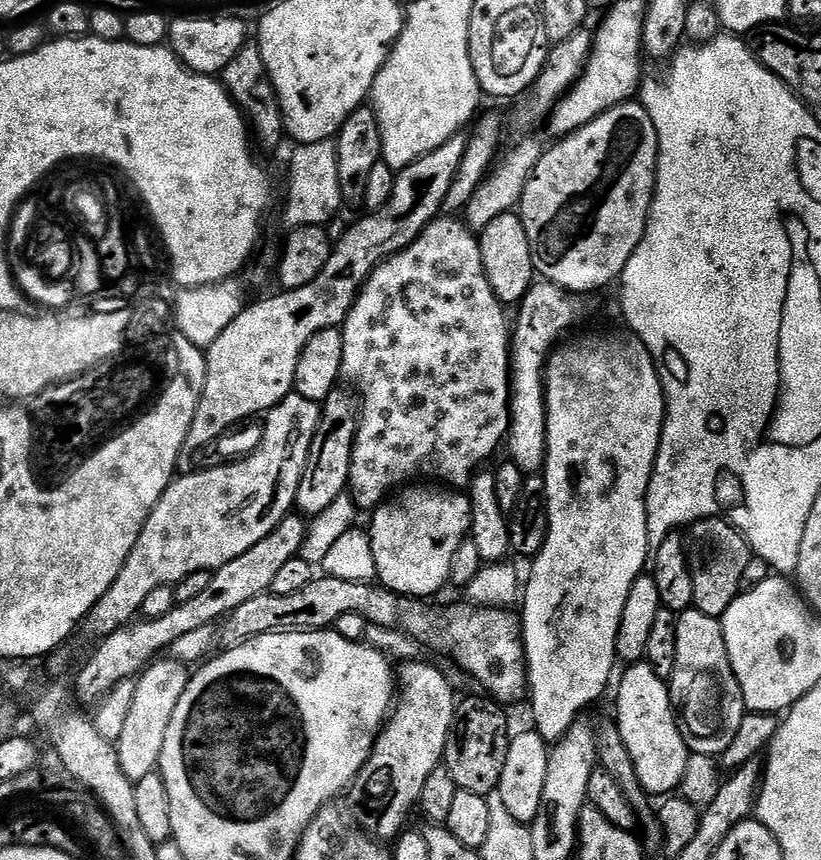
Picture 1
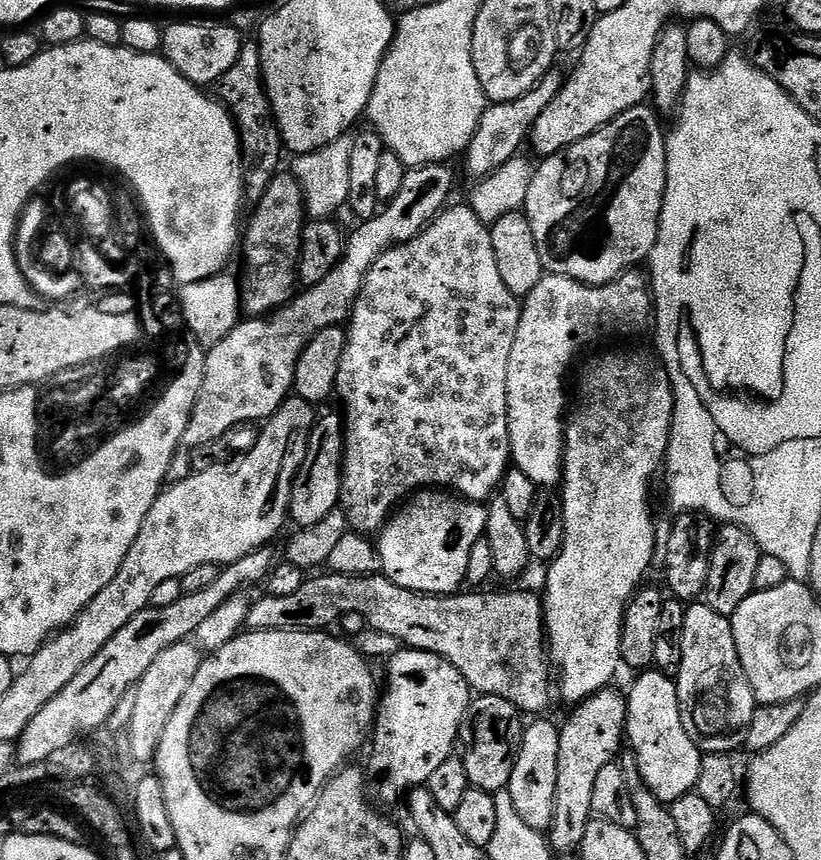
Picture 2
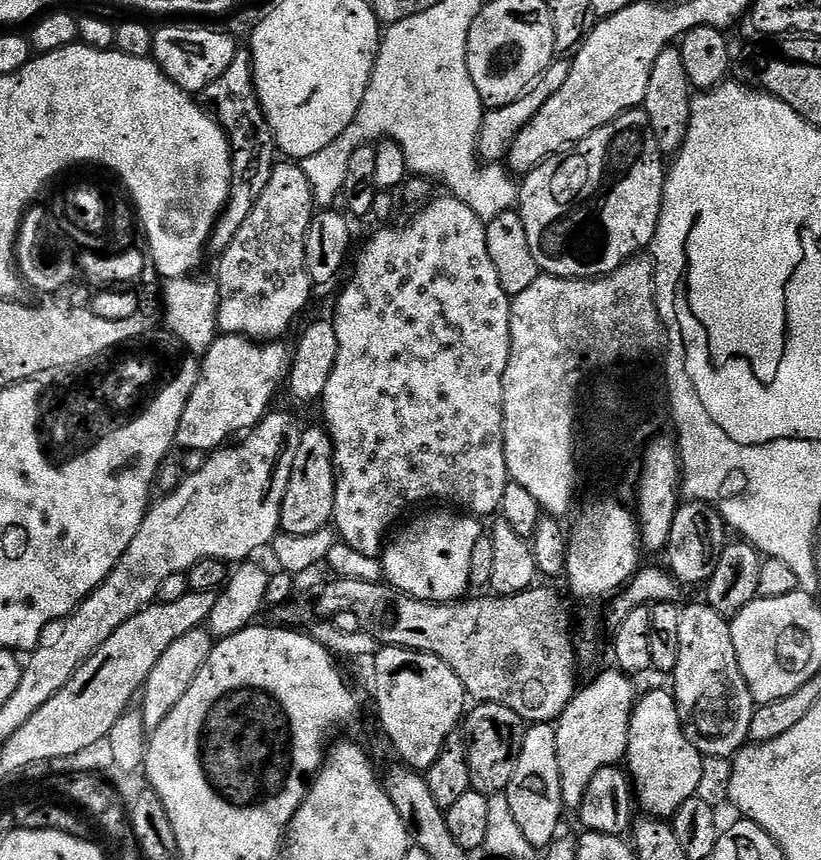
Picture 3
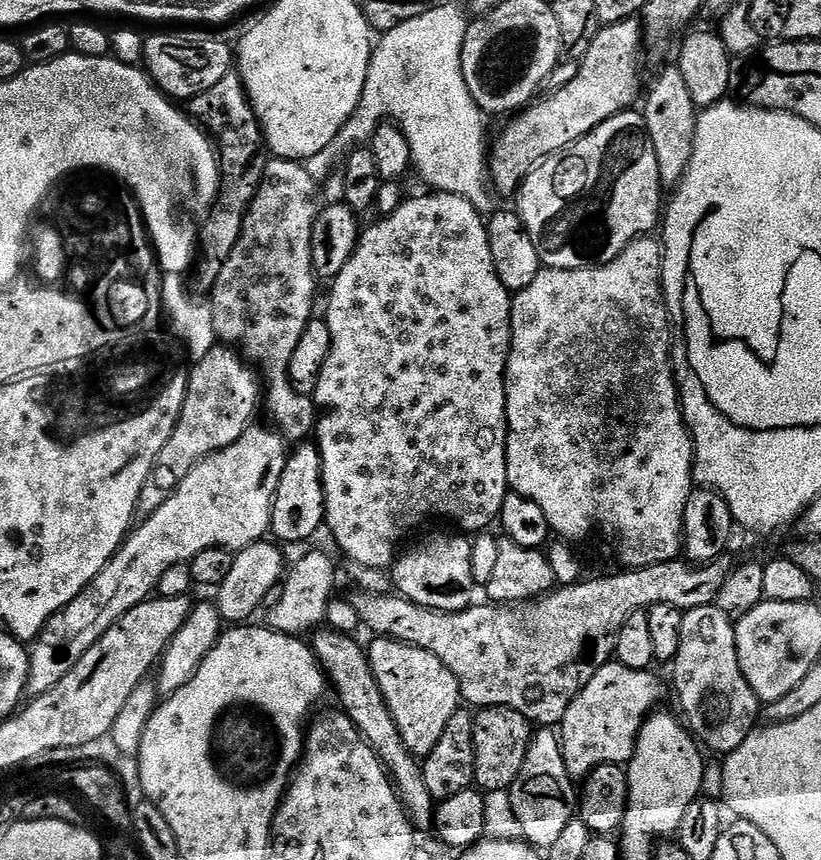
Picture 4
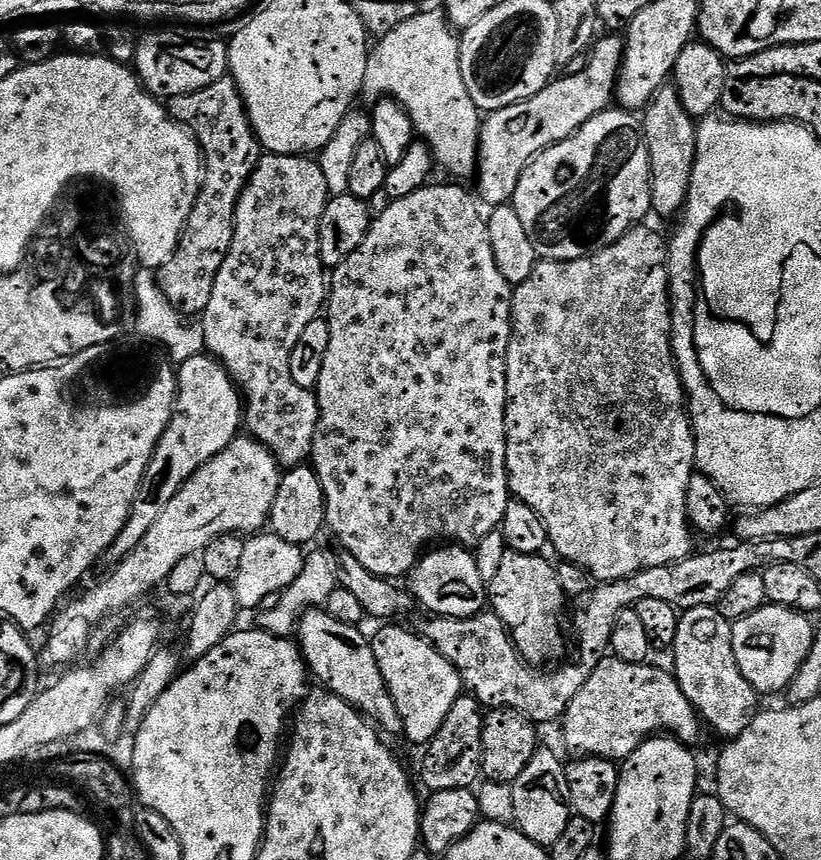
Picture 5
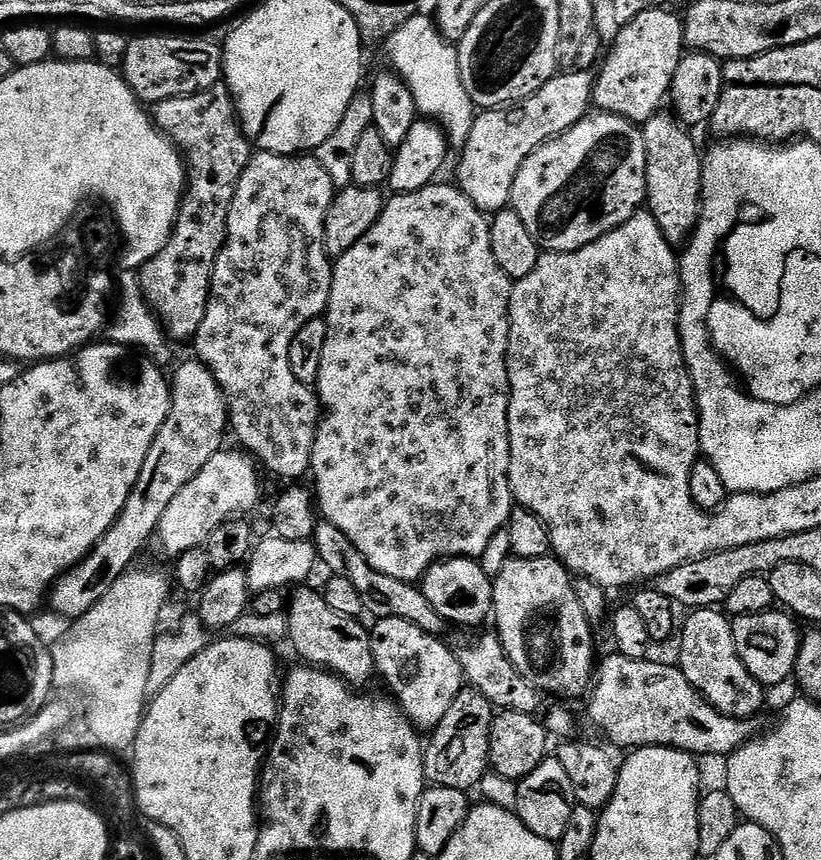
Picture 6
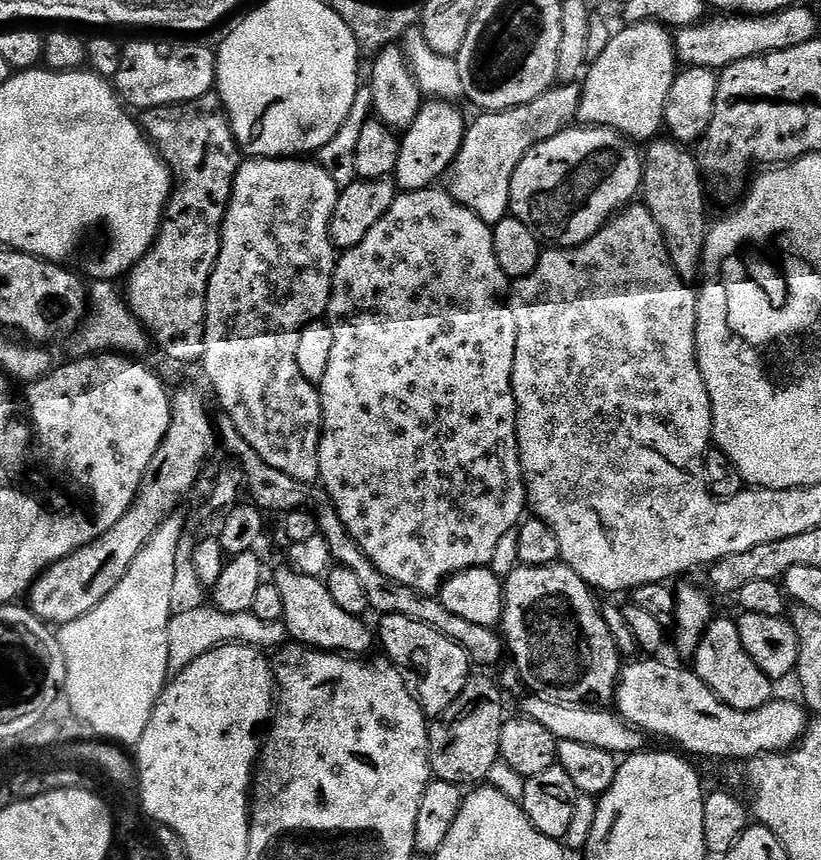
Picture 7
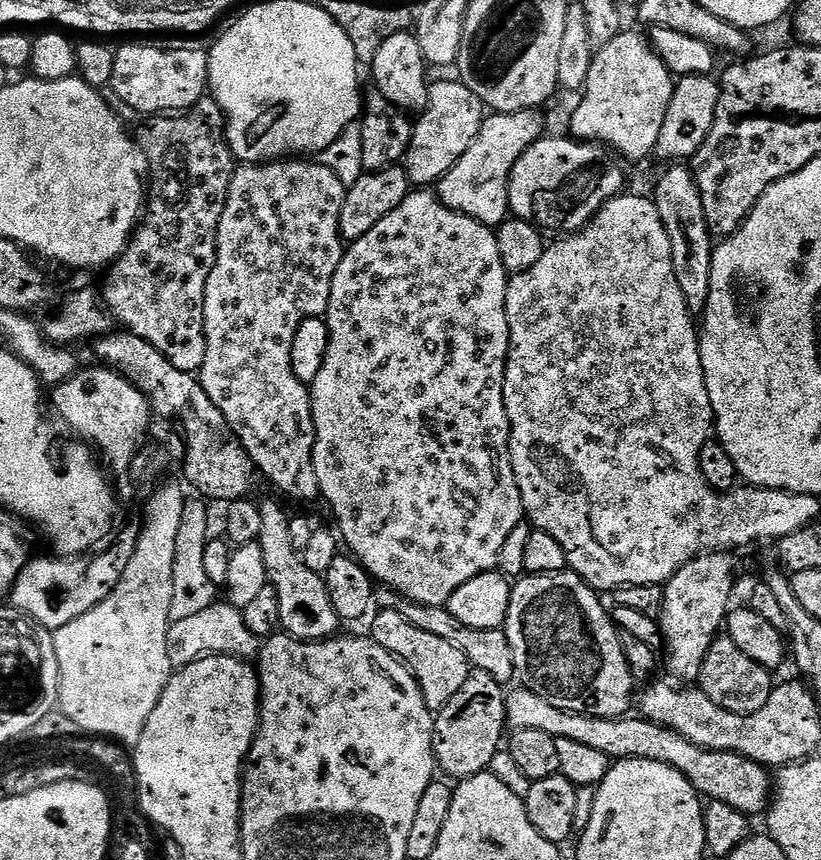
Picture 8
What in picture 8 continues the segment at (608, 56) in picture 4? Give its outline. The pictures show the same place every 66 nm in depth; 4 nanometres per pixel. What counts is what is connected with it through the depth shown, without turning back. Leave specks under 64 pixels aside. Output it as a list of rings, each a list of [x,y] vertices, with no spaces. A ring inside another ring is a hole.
[[[531,108],[517,112],[498,112],[484,117],[478,138],[470,142],[470,150],[458,158],[452,169],[438,181],[440,201],[450,210],[466,214],[490,229],[497,229],[509,219],[508,183],[514,162],[545,135],[543,111]]]

